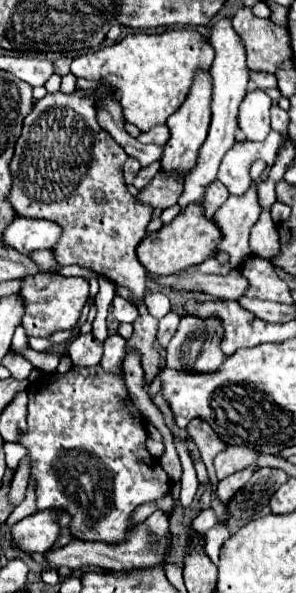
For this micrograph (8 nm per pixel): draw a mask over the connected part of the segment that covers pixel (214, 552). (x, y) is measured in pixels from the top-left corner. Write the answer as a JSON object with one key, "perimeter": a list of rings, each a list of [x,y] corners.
{"perimeter":[[[217,524],[213,526],[207,534],[205,534],[205,550],[207,550],[207,556],[217,564],[219,562],[219,548],[221,544],[231,536],[227,524]]]}

